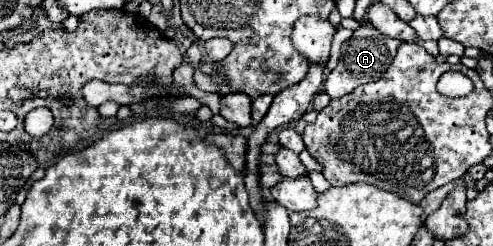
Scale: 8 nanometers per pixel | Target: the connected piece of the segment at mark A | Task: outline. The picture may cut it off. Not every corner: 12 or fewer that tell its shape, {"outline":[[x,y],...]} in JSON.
{"outline":[[360,25],[326,77],[330,97],[386,73],[400,41]]}

